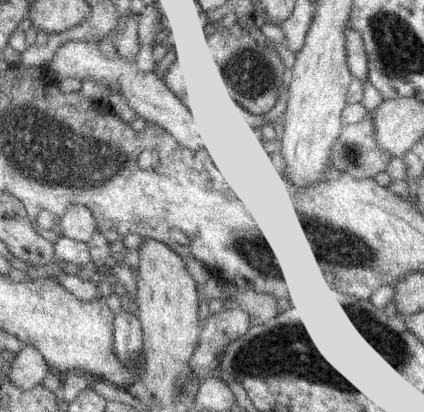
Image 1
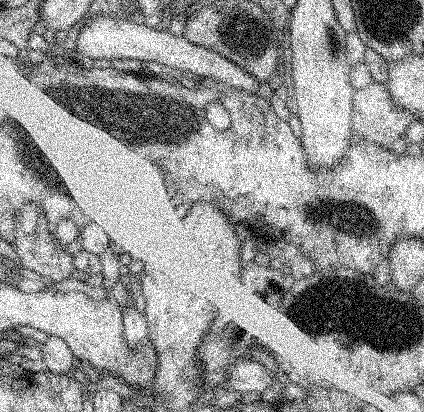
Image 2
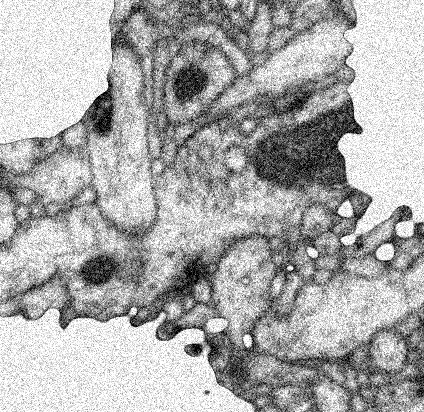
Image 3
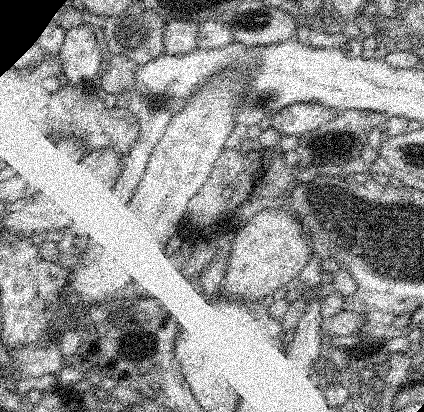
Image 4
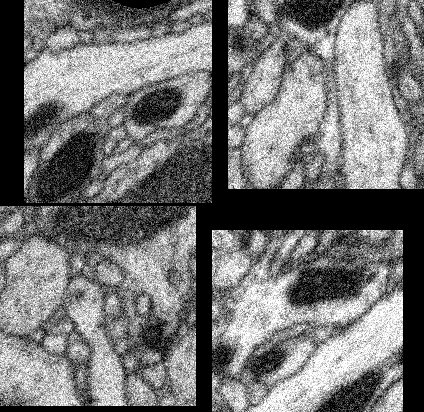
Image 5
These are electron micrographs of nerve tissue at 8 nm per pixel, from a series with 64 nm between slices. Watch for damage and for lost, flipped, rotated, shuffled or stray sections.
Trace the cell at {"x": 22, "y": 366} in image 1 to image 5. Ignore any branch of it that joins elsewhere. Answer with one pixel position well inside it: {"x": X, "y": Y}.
{"x": 141, "y": 399}

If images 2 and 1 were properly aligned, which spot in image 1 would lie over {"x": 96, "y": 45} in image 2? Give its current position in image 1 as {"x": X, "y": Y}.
{"x": 78, "y": 64}

